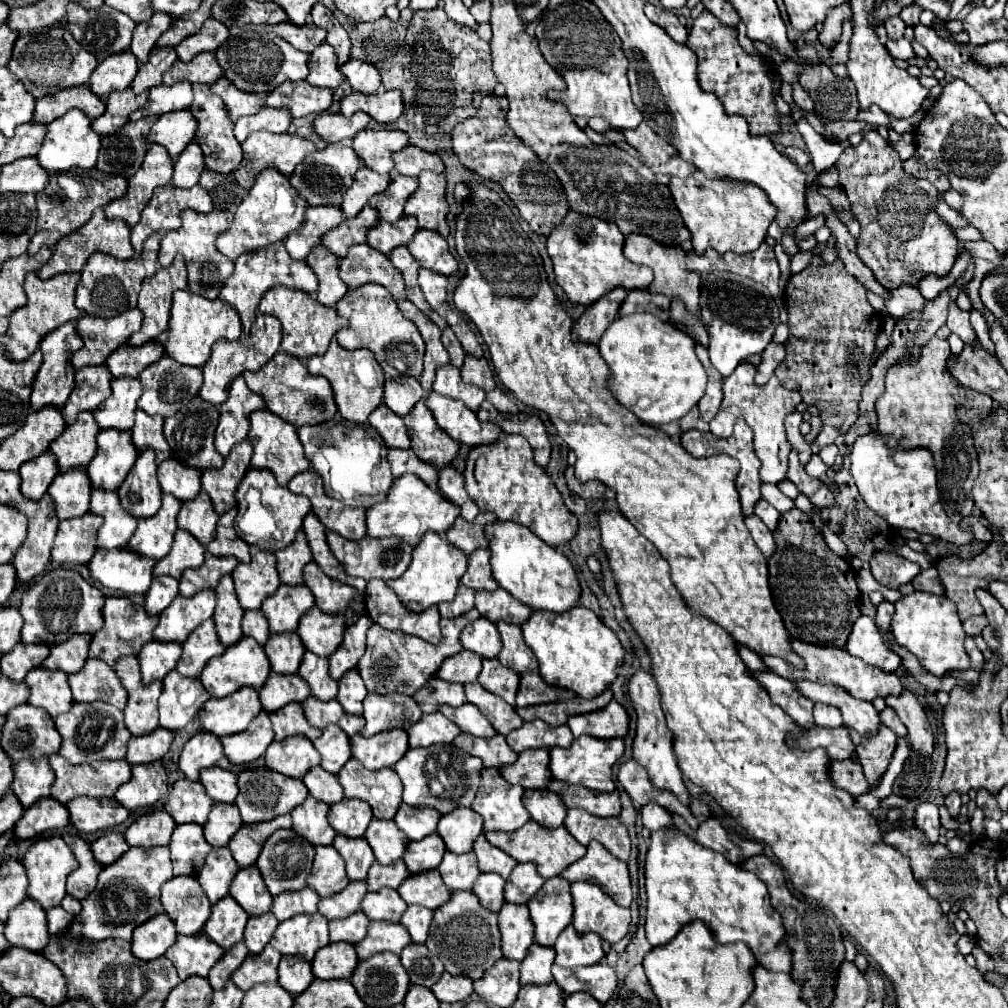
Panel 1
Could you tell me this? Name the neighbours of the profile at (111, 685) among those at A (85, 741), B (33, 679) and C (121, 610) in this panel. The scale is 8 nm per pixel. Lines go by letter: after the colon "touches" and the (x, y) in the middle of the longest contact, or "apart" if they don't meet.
A: touches (99, 700)
B: touches (69, 688)
C: touches (102, 660)

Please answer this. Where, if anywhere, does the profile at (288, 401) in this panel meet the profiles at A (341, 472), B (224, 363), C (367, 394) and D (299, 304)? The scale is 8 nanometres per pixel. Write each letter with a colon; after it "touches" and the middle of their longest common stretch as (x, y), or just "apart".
A: touches (317, 424)
B: touches (263, 365)
C: touches (328, 385)
D: touches (293, 355)

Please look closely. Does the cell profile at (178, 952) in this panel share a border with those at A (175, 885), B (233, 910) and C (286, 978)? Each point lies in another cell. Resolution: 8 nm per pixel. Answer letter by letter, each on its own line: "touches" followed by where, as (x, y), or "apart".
A: touches (190, 935)
B: touches (214, 942)
C: apart

